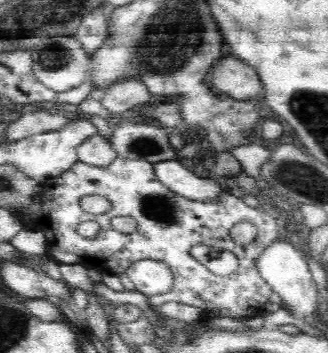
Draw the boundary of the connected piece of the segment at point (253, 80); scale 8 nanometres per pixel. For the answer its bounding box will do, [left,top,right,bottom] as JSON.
[213,56,263,101]

